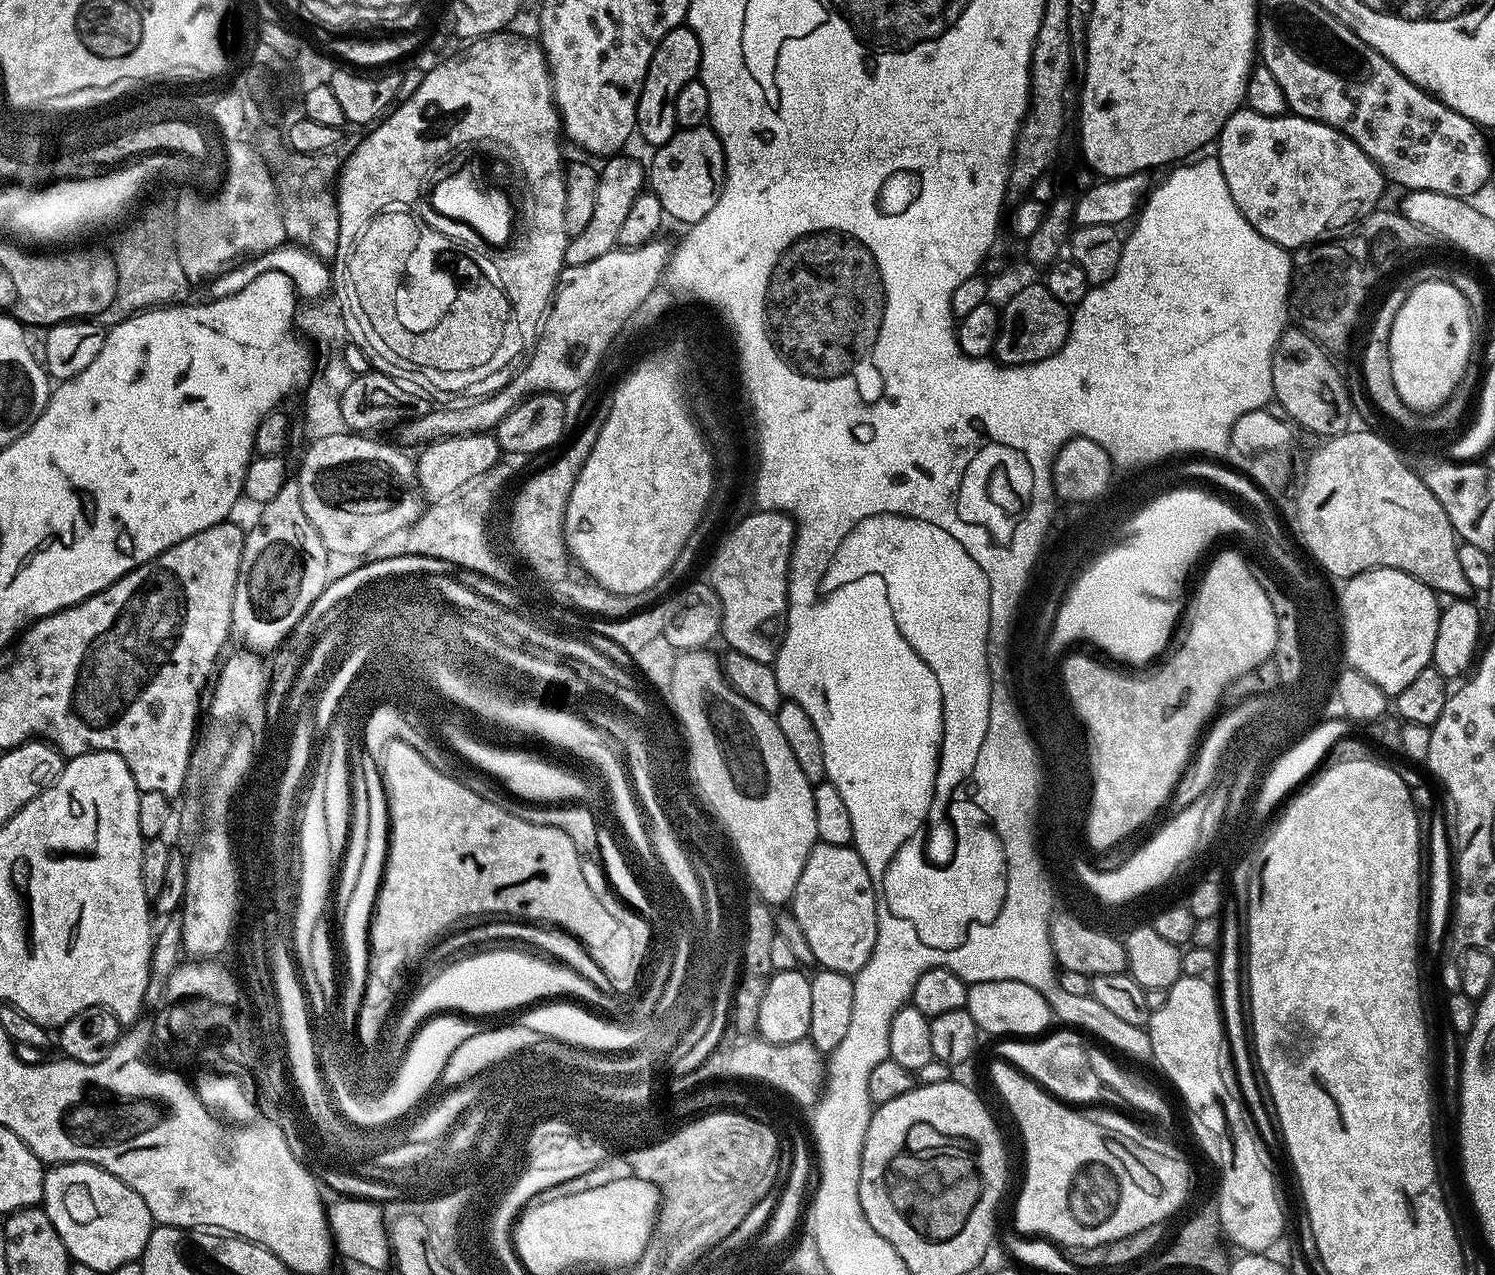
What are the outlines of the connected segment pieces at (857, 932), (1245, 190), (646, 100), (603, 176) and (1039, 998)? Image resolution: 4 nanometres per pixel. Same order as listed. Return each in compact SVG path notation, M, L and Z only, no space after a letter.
M817 842L806 860L802 878L798 878L790 912L802 926L820 968L849 974L864 969L876 945L880 912L878 889L855 847Z
M1244 106L1228 119L1226 126L1222 126L1215 148L1215 155L1220 161L1222 174L1226 178L1226 186L1230 190L1230 198L1234 198L1234 202L1238 206L1238 210L1242 210L1246 222L1250 222L1250 226L1254 226L1254 230L1258 230L1258 234L1262 234L1270 242L1289 250L1301 248L1303 244L1310 244L1314 240L1325 239L1329 234L1339 233L1336 232L1339 228L1344 228L1347 224L1352 224L1355 220L1370 215L1375 210L1376 203L1384 196L1386 177L1366 154L1366 150L1362 150L1362 146L1358 146L1358 142L1354 142L1346 134L1342 134L1336 128L1331 128L1330 125L1317 120L1307 120L1295 114L1267 116L1266 114L1252 112L1248 107Z
M681 26L670 30L670 34L666 34L666 38L658 42L658 50L654 50L654 58L650 58L642 94L638 98L636 132L646 143L652 144L651 146L670 142L672 135L678 131L674 118L674 102L678 98L678 90L682 90L686 82L697 79L700 70L700 47L692 29Z
M617 154L603 161L599 169L598 194L594 201L594 215L590 217L586 230L582 234L571 237L566 246L565 265L582 266L582 262L594 262L594 258L602 258L602 254L611 252L618 245L618 234L622 231L624 219L634 206L634 198L638 198L646 188L646 168L632 156Z
M991 980L968 985L967 1010L981 1033L988 1035L989 1032L999 1038L1036 1038L1047 1033L1048 1023L1054 1020L1048 999L1034 990L1034 986L1026 986L1026 982L1017 980Z

